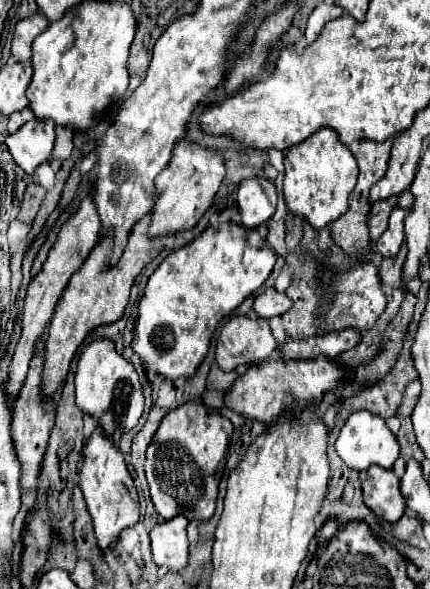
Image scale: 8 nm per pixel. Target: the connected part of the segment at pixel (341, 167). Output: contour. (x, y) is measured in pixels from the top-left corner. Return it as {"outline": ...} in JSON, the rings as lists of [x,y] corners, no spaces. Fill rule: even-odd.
{"outline":[[[316,131],[304,143],[294,145],[284,157],[284,167],[284,199],[292,215],[300,215],[314,229],[322,229],[348,211],[348,199],[356,185],[358,165],[334,131]]]}

